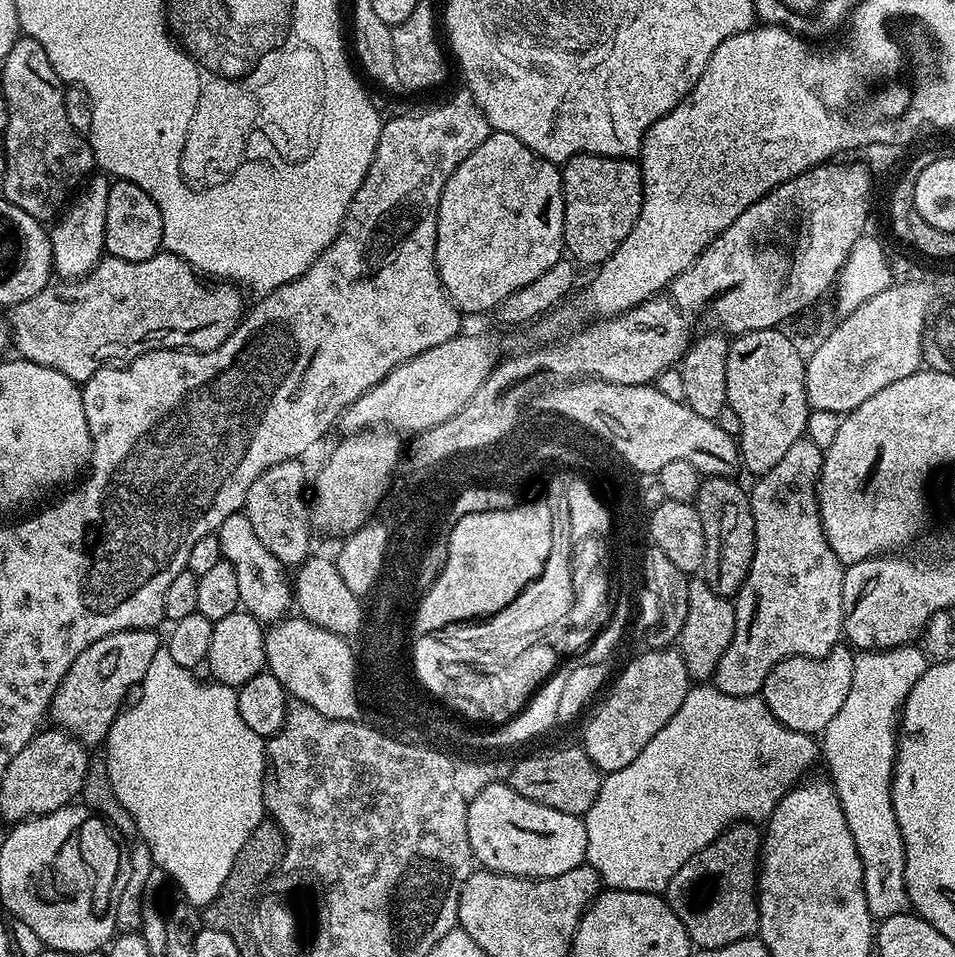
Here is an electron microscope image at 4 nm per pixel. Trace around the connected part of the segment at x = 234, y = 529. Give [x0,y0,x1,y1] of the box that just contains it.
[218,511,294,626]

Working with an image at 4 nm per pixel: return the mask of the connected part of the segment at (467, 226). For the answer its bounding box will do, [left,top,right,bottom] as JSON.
[436,131,565,313]

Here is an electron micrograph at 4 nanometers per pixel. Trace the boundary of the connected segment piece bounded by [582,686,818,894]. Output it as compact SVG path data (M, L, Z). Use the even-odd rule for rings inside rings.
M714 686L689 687L678 714L674 714L674 718L670 718L670 722L666 722L666 726L662 726L662 730L658 730L658 734L654 734L654 738L650 738L646 750L642 750L642 754L638 754L638 758L634 758L634 762L630 762L630 766L622 766L622 770L614 770L601 779L598 798L594 798L594 806L590 806L590 810L585 812L582 817L586 826L585 861L600 875L601 881L609 889L621 888L631 892L667 893L670 878L674 878L674 874L678 874L678 870L682 870L682 866L686 862L690 862L690 858L694 854L698 854L706 846L710 846L710 842L718 839L720 833L729 826L735 825L737 822L767 821L768 817L772 815L772 811L778 806L780 799L791 788L795 788L797 784L801 783L802 778L811 773L808 771L811 770L816 756L818 760L818 744L817 741L815 744L812 740L815 739L807 732L790 730L790 726L782 726L782 722L778 722L778 718L774 718L774 714L770 714L770 706L766 706L763 695L731 696L722 694Z

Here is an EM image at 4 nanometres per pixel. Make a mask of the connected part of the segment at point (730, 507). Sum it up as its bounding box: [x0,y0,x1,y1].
[694,476,754,598]

